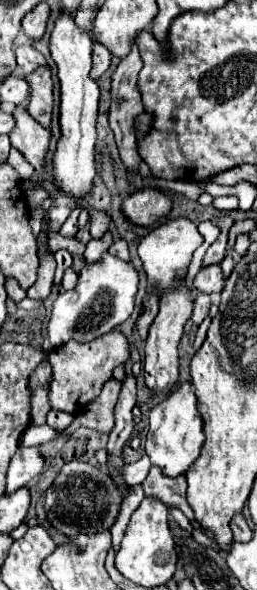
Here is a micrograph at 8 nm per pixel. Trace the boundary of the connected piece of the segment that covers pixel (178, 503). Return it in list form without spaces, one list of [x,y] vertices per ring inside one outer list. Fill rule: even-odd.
[[[153,468],[149,470],[147,478],[141,482],[145,498],[155,498],[157,502],[163,502],[167,508],[179,508],[189,520],[195,520],[191,506],[185,498],[187,482],[185,478],[157,478],[159,472],[153,474]]]

